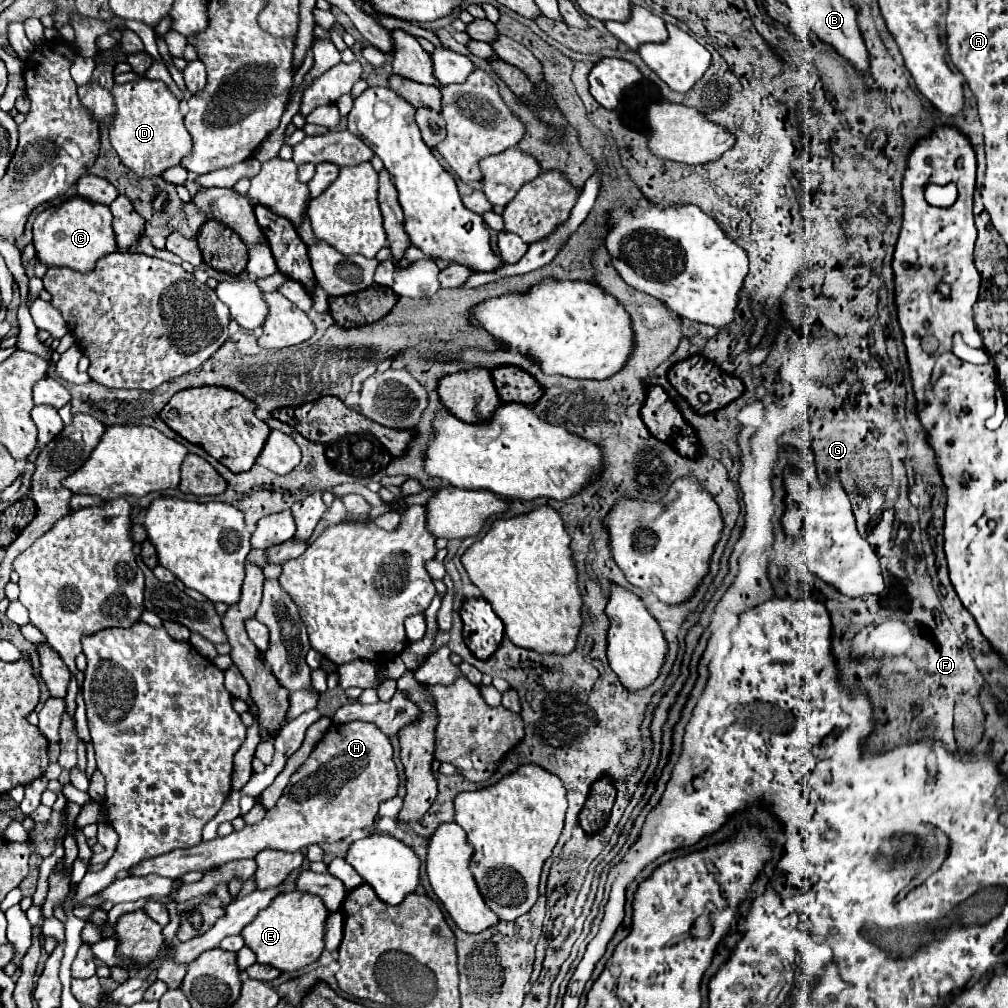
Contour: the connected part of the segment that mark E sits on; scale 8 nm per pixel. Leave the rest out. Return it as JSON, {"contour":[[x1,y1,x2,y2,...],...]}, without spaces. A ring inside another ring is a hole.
{"contour":[[294,890,276,896,240,934,260,964,274,966,280,972,296,972,316,962,324,950,324,914,328,914,328,910,320,900]]}

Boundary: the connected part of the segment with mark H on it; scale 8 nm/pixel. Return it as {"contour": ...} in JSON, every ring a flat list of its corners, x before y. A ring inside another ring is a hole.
{"contour":[[348,722,348,724,332,724,328,728,328,734,322,738,322,742,314,748,314,752,308,756,308,760,292,774,288,786,284,788,284,794,276,802,272,810,268,810,266,818,254,826,244,826,240,832,232,832,224,838,214,838,210,842,202,842,198,846,192,846,188,850,172,850,168,854,162,854,160,858,148,858,144,862,138,862,130,868,130,876,146,876,146,874,158,874,164,878,182,878,188,872,202,872,212,866,220,866,224,862,240,860,240,858,256,858,256,854,264,848,284,850,284,852,296,852,306,848,308,844,322,844,322,842,336,842,342,838,348,838,352,830,372,826,378,814,380,802,396,796,398,790,398,772,396,764,392,760,392,744,386,734,380,732,380,728,372,722]]}

